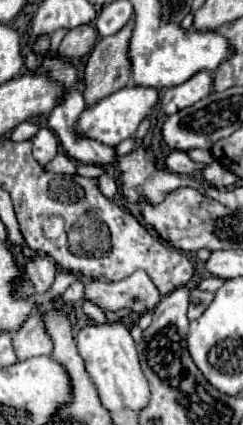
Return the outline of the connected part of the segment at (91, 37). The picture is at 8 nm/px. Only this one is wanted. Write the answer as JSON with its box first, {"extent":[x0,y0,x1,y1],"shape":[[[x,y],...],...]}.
{"extent":[59,23,99,59],"shape":[[[91,23],[79,25],[65,35],[65,39],[59,45],[59,55],[69,57],[69,59],[85,57],[87,53],[91,53],[97,39],[99,39],[99,33]]]}

